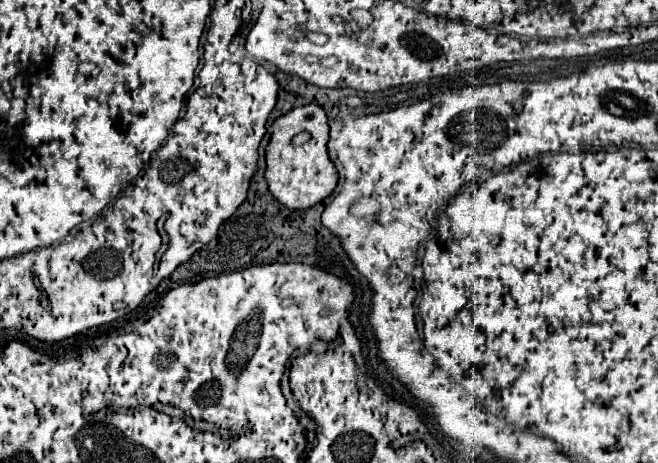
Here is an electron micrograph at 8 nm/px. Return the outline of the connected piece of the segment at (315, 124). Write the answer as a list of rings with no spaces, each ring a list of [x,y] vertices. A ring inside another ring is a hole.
[[[316,103],[296,107],[272,123],[272,137],[266,147],[266,173],[264,173],[264,177],[268,183],[268,191],[286,209],[292,209],[292,211],[310,209],[310,207],[318,205],[322,199],[326,199],[336,189],[338,173],[328,157],[326,141],[328,141],[326,113]],[[300,131],[308,131],[312,137],[304,145],[294,147],[292,137]]]

